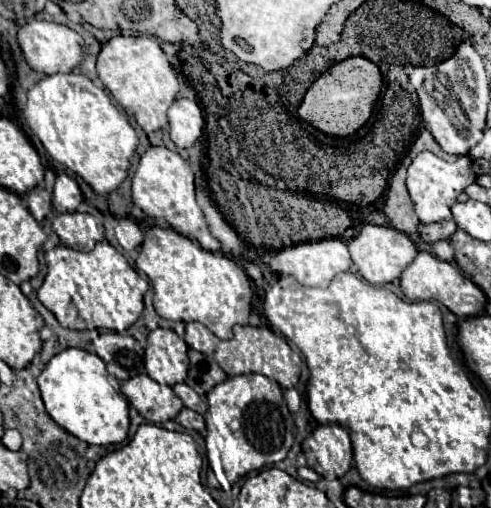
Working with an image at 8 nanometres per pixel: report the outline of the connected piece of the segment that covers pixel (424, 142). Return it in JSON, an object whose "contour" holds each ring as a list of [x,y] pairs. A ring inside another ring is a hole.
{"contour":[[[424,130],[424,132],[418,136],[418,140],[416,140],[416,144],[412,146],[412,150],[410,150],[408,156],[414,158],[416,152],[422,152],[422,150],[430,150],[430,152],[434,152],[436,156],[440,156],[440,158],[444,158],[444,160],[456,160],[456,158],[458,158],[458,156],[450,156],[450,154],[446,154],[428,130]]]}

